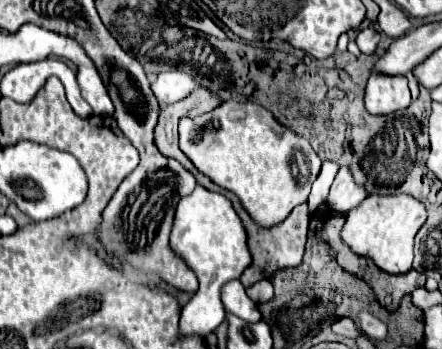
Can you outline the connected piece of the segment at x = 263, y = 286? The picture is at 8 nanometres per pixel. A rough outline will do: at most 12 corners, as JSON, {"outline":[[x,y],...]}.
{"outline":[[260,280],[246,288],[256,304],[274,296],[270,280]]}

